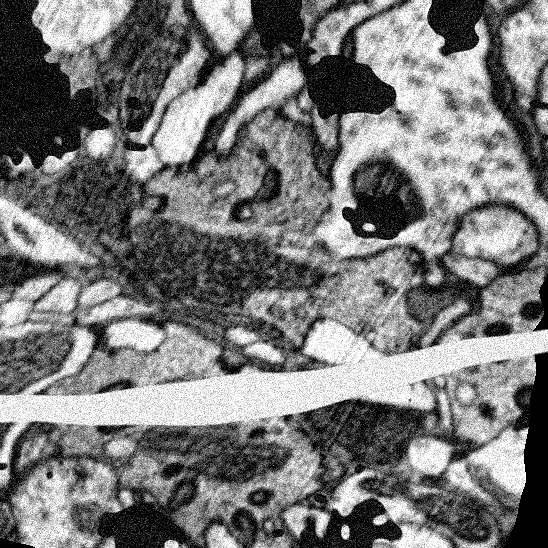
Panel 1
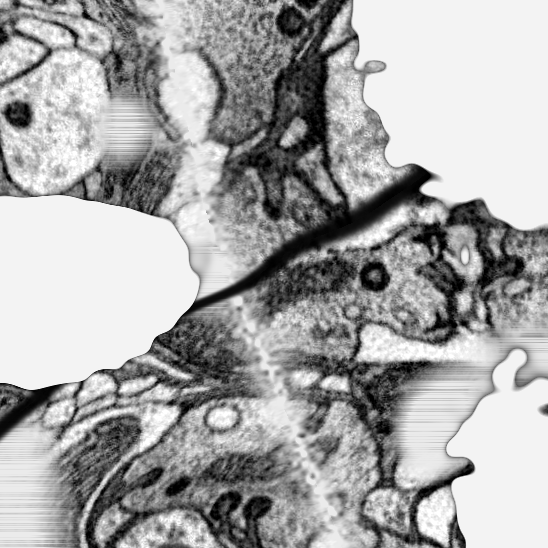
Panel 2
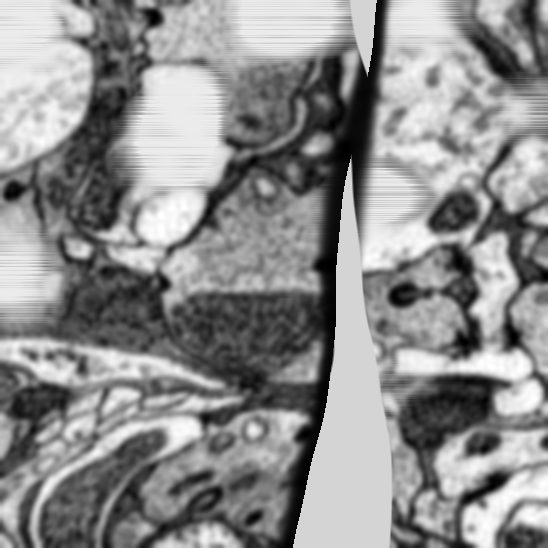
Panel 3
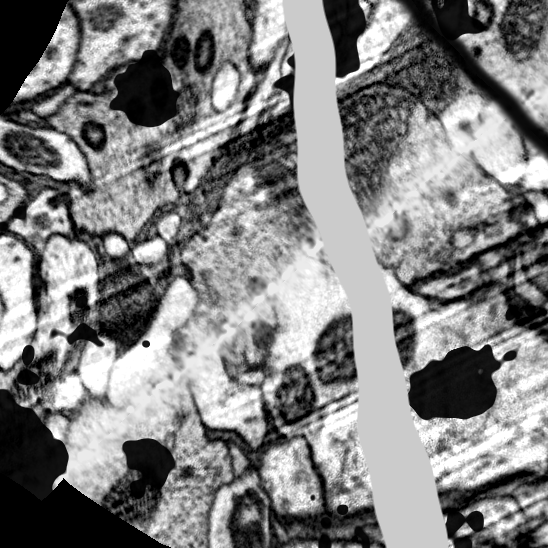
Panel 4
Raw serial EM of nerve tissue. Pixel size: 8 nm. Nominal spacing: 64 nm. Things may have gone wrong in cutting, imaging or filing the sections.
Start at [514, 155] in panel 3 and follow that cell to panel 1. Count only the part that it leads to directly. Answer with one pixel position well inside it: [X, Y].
[499, 235]

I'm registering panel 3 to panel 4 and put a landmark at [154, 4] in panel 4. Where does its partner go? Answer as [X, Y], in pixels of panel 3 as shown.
[174, 543]

